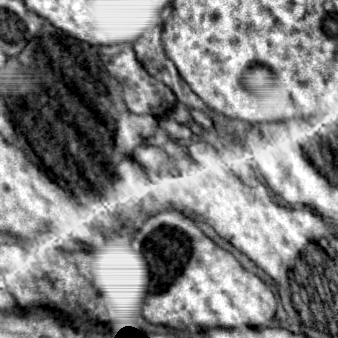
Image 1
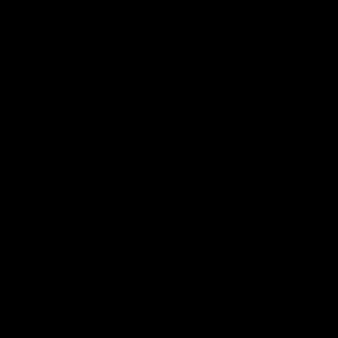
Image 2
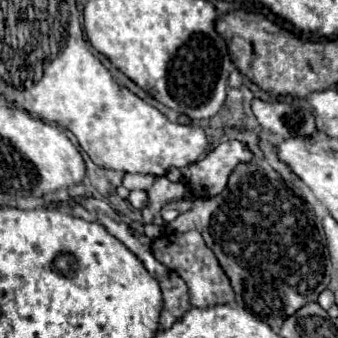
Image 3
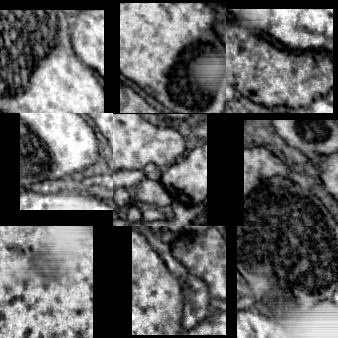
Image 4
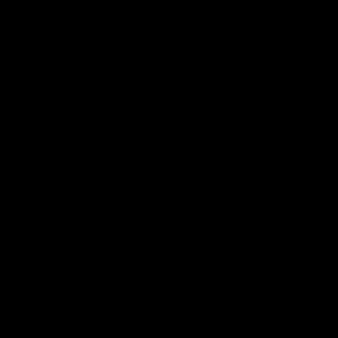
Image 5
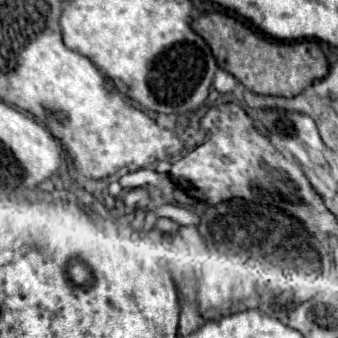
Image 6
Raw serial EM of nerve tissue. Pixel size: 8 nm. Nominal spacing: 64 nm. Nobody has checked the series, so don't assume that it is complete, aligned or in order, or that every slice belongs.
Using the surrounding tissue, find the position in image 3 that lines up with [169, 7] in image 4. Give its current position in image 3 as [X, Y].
[164, 1]

